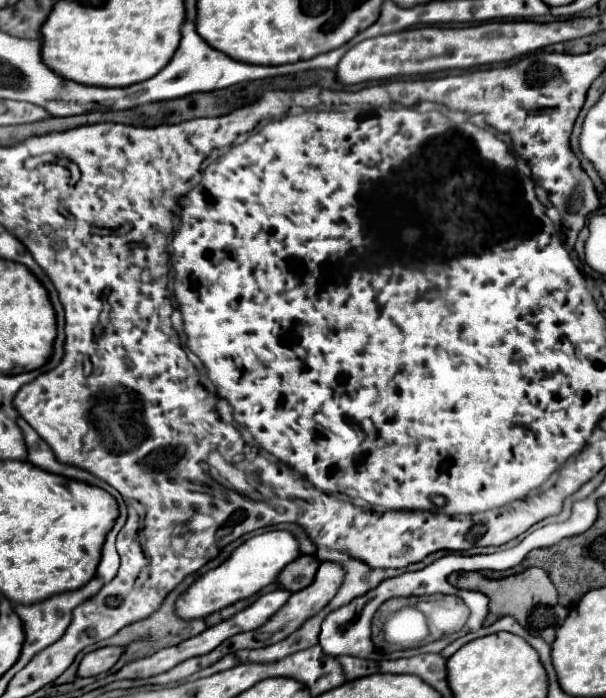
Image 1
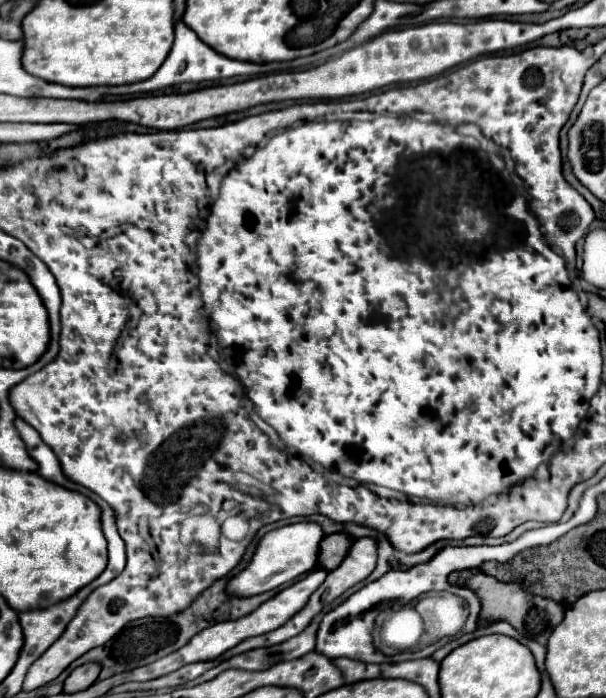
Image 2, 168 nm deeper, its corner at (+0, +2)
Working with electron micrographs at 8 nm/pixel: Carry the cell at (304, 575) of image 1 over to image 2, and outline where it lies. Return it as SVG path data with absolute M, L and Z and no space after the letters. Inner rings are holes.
M337 532L327 536L321 542L321 554L319 554L319 566L327 572L331 572L333 568L337 568L341 564L341 560L347 556L349 548L353 544L353 538L345 532Z

